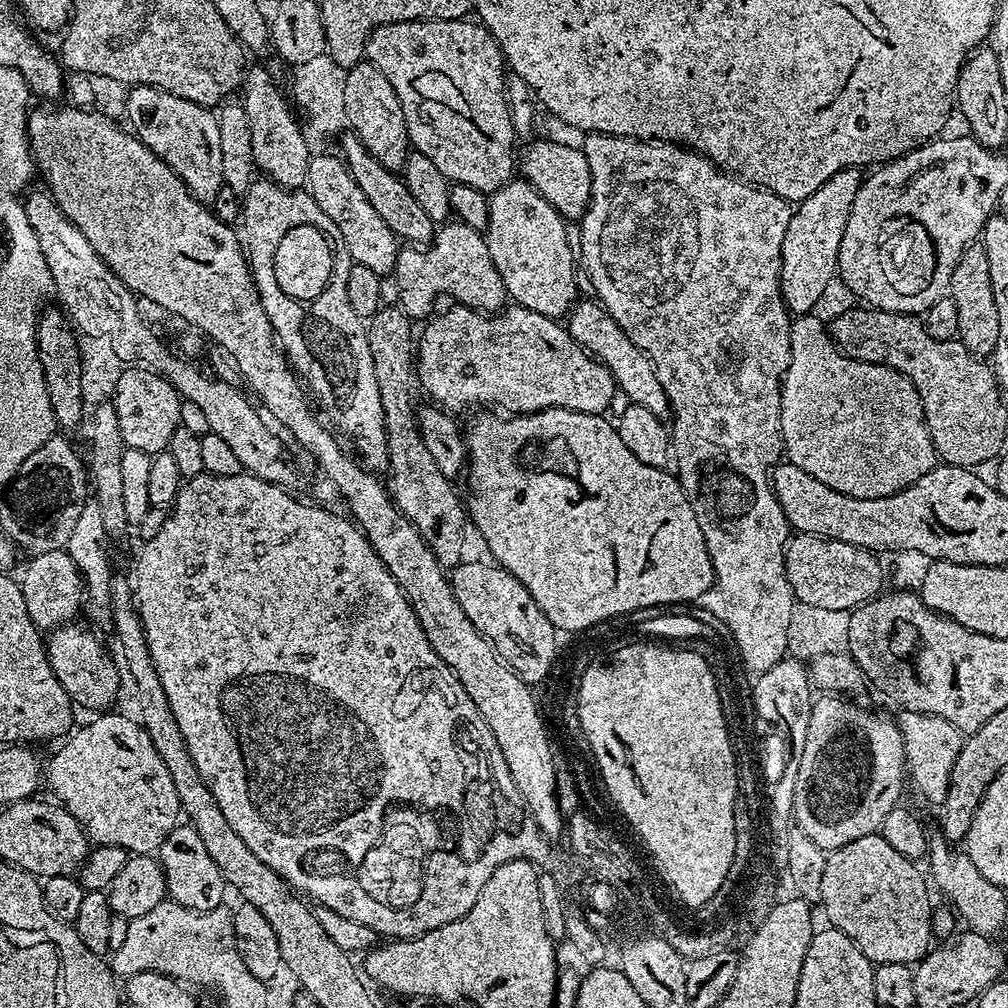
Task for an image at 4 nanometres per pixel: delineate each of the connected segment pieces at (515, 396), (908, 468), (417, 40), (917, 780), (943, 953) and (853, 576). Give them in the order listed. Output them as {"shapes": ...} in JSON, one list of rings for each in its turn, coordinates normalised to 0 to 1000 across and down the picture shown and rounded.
{"shapes":[[[[444,304],[440,311],[430,313],[428,316],[420,322],[421,330],[416,330],[415,344],[411,349],[411,373],[417,381],[421,384],[421,389],[426,393],[430,402],[436,403],[440,406],[444,411],[453,411],[459,405],[472,405],[477,401],[480,407],[488,407],[492,405],[500,411],[519,411],[522,409],[537,409],[543,405],[561,405],[566,409],[579,409],[580,411],[589,411],[594,413],[602,410],[603,404],[607,401],[607,396],[612,396],[613,386],[609,379],[607,372],[601,363],[597,363],[595,358],[589,353],[583,352],[582,349],[576,345],[575,341],[569,339],[563,324],[555,316],[547,313],[539,313],[538,312],[530,312],[530,308],[522,308],[515,304],[504,304],[491,312],[481,312],[474,310],[469,306],[462,306],[459,304]]],[[[810,312],[791,313],[786,318],[784,359],[782,366],[778,369],[778,376],[774,378],[774,430],[778,436],[777,451],[780,453],[781,459],[792,462],[792,466],[800,466],[800,470],[808,470],[808,474],[812,474],[812,478],[815,478],[835,490],[843,490],[851,494],[871,494],[893,488],[899,482],[907,480],[911,474],[915,474],[917,468],[922,468],[931,459],[931,453],[921,430],[921,423],[917,420],[917,404],[907,382],[899,373],[879,364],[878,361],[860,361],[854,357],[842,357],[822,333],[818,318],[816,321]]],[[[464,18],[419,20],[375,26],[361,46],[361,60],[379,69],[387,85],[391,85],[391,93],[395,93],[395,101],[403,117],[406,144],[427,157],[427,161],[431,161],[431,165],[435,165],[448,183],[470,185],[470,188],[487,192],[510,175],[510,132],[501,91],[502,64],[500,55],[496,53],[496,43],[479,24],[467,24],[466,21]]],[[[894,705],[891,710],[895,736],[897,737],[897,756],[903,778],[910,782],[923,797],[936,799],[942,780],[943,765],[950,752],[954,739],[954,727],[938,712],[924,710],[918,706]]],[[[963,923],[954,925],[947,931],[934,936],[937,937],[934,940],[926,939],[921,947],[908,957],[905,966],[907,980],[913,980],[913,972],[921,972],[921,976],[925,976],[929,984],[933,984],[933,980],[940,980],[940,984],[948,984],[948,980],[952,980],[952,985],[968,990],[974,982],[978,982],[978,978],[997,967],[996,940],[991,937],[993,934]]],[[[797,530],[787,531],[778,544],[780,573],[786,582],[787,592],[802,602],[818,605],[845,607],[874,590],[879,570],[870,553],[870,549],[843,542],[843,538],[827,538],[814,532]]]]}

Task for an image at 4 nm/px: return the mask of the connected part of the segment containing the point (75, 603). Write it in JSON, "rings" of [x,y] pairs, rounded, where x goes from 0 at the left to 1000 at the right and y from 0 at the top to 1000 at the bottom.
{"rings":[[[59,544],[32,552],[29,557],[24,563],[24,572],[19,572],[18,578],[34,621],[41,625],[51,625],[72,618],[76,614],[75,610],[80,610],[84,598],[84,580],[69,550]]]}

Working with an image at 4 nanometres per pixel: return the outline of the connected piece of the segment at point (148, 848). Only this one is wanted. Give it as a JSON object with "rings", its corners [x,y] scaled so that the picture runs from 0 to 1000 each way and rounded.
{"rings":[[[107,704],[102,708],[95,708],[90,711],[92,714],[88,718],[83,718],[79,723],[76,721],[63,735],[63,738],[49,754],[46,754],[46,782],[57,790],[59,801],[65,803],[73,813],[79,816],[83,828],[87,830],[92,838],[98,839],[115,839],[123,841],[128,847],[155,847],[158,846],[161,835],[170,827],[177,819],[177,814],[180,813],[179,797],[177,796],[177,788],[173,784],[173,776],[169,772],[169,764],[165,764],[165,756],[161,756],[161,752],[157,748],[157,744],[153,744],[153,736],[149,736],[149,728],[145,728],[142,718],[131,714],[127,710],[118,710],[115,704]]]}

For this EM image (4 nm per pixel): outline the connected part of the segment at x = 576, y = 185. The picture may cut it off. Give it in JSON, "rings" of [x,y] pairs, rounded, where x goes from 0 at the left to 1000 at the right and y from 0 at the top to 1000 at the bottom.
{"rings":[[[529,138],[520,156],[515,156],[514,167],[519,178],[550,204],[550,208],[560,215],[561,219],[571,220],[579,213],[587,197],[587,174],[578,150],[574,146],[566,147],[563,143],[551,143],[548,139]]]}

